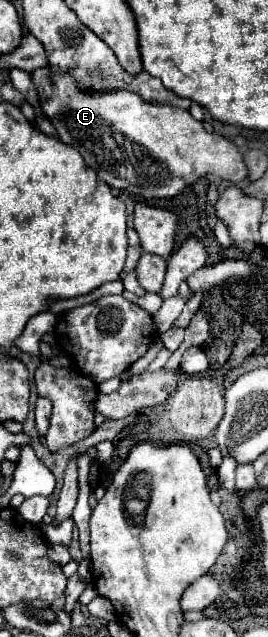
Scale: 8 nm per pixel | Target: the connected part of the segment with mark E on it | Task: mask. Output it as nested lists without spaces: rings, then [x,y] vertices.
[[[38,68],[32,74],[32,82],[40,94],[40,106],[46,118],[56,126],[58,136],[68,146],[78,148],[86,164],[116,190],[128,192],[140,198],[174,198],[192,186],[198,178],[214,174],[228,182],[242,182],[248,176],[244,156],[240,148],[216,132],[206,132],[202,122],[194,120],[188,110],[176,106],[156,106],[144,102],[138,94],[118,90],[110,94],[88,94],[76,90],[76,84],[68,74],[50,74],[46,68]]]

